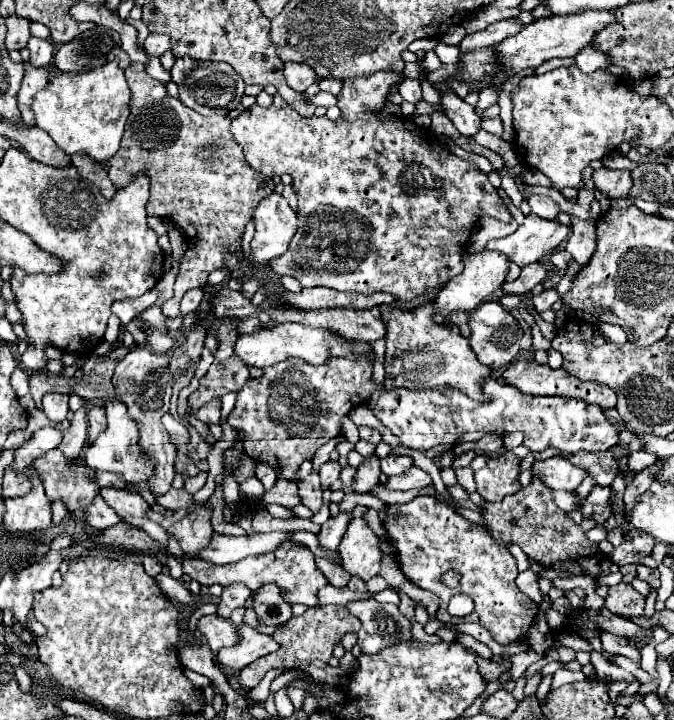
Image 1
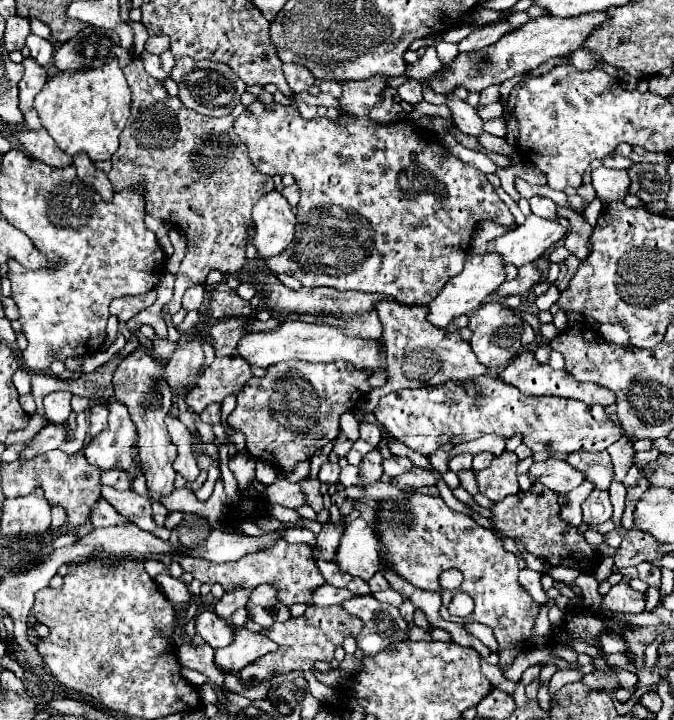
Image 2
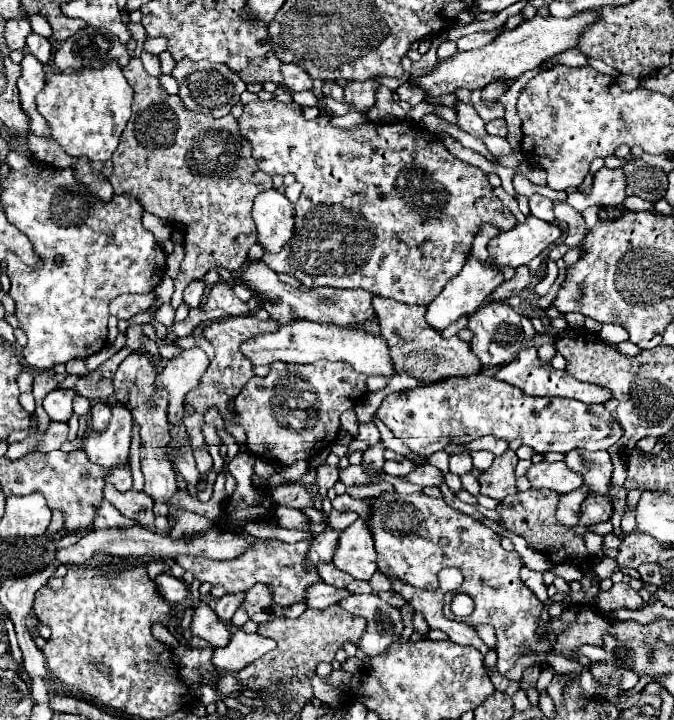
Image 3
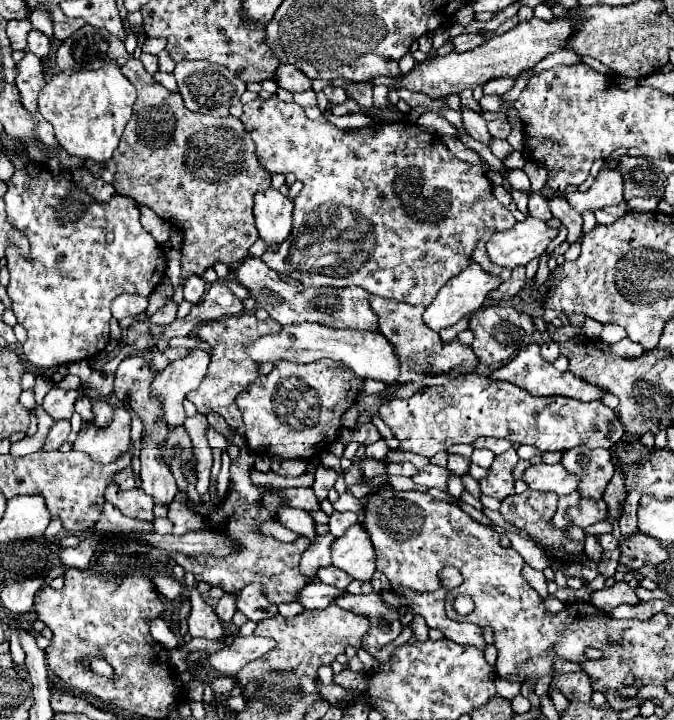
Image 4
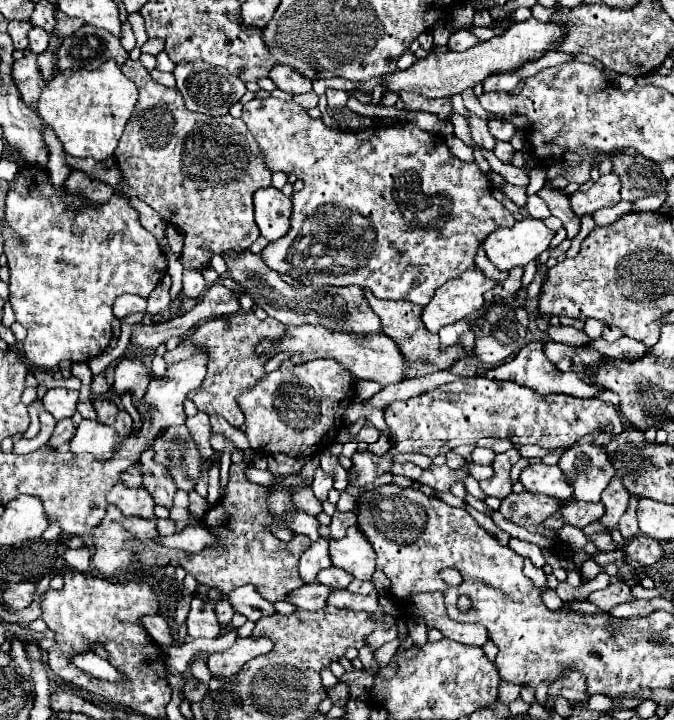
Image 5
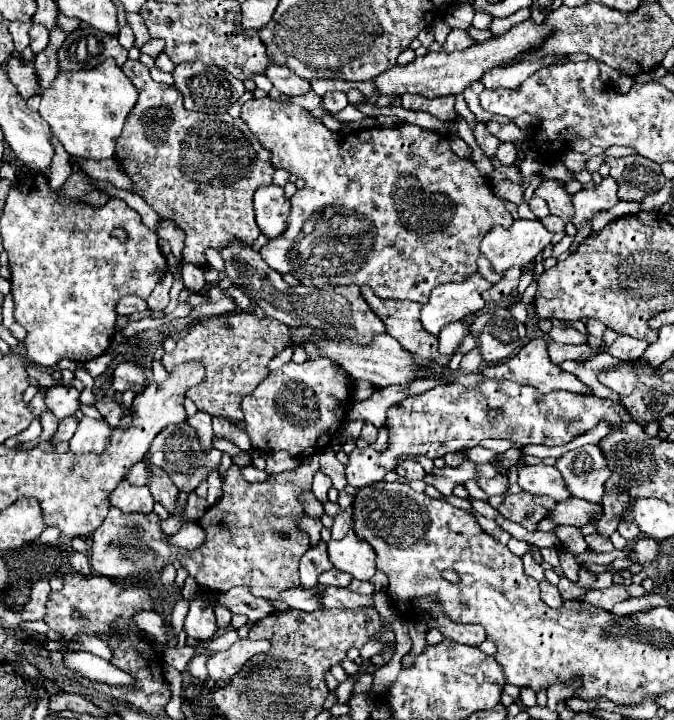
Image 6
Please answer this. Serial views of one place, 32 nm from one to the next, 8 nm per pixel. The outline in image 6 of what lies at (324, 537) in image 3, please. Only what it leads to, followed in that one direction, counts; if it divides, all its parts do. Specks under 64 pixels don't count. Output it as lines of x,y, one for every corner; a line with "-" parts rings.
320,540
316,546
312,546
300,560
300,580
304,588
310,588
318,582
318,576
324,570
330,570
332,562
328,560
326,552
326,542

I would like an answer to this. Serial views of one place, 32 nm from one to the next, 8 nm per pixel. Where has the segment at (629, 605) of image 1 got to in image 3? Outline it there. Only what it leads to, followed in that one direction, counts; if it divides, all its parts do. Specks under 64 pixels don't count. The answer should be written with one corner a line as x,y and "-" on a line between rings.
626,582
614,584
608,592
598,594
598,610
600,612
612,612
618,608
628,608
628,610
640,610
644,608
644,600
636,590
632,590

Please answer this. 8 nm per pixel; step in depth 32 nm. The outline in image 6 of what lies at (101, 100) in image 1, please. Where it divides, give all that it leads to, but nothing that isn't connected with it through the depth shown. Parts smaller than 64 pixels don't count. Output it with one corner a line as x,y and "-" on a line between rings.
106,60
100,68
60,72
50,88
42,92
40,116
50,124
54,136
64,144
66,152
76,158
112,158
124,122
138,100
136,86
124,76
114,60

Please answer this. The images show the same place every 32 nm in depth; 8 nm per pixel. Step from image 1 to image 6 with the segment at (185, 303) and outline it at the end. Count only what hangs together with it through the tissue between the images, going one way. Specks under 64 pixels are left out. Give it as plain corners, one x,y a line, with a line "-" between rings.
184,264
184,268
182,268
182,280
184,280
184,288
186,288
190,294
198,294
198,292
202,292
204,286
206,286
202,268
192,266
192,264

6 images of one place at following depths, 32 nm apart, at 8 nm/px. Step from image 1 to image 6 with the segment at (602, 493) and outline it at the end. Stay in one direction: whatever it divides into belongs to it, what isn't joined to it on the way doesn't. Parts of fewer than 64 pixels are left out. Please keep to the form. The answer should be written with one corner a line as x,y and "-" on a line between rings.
570,496
564,502
558,502
556,510
548,514
548,518
554,518
558,524
570,524
570,526
584,526
596,516
596,512
602,512
602,504
592,504
586,500
580,500
576,496

